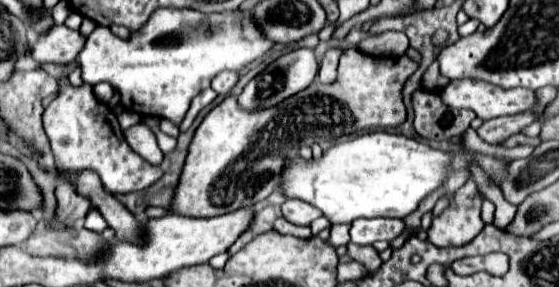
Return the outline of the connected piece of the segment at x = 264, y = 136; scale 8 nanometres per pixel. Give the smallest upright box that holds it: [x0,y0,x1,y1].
[168,47,418,217]

